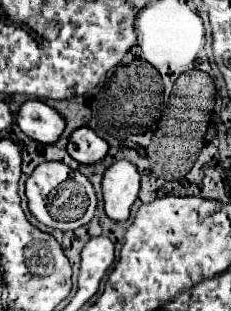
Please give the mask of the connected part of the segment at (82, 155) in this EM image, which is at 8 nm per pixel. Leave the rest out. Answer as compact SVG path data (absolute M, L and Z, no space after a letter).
M87 126L77 128L69 142L67 142L67 152L73 160L77 160L79 164L95 164L97 160L105 158L109 146L103 138L99 138L93 130L89 130Z

